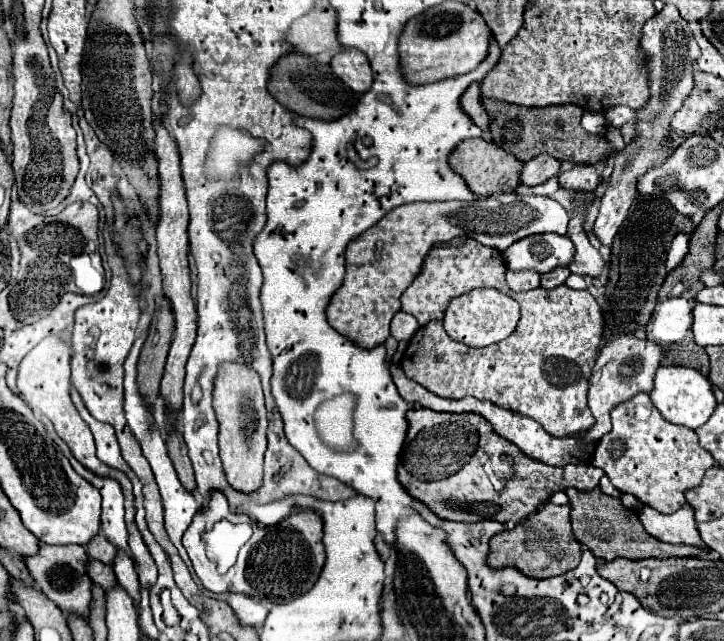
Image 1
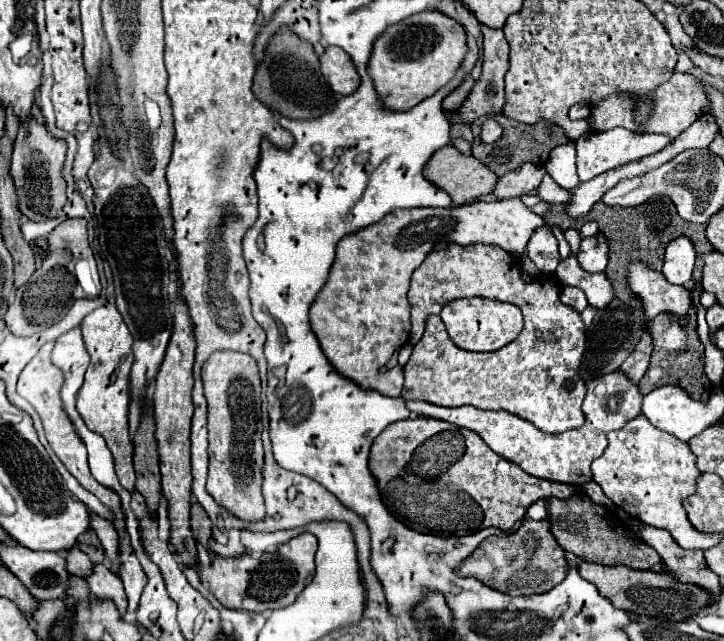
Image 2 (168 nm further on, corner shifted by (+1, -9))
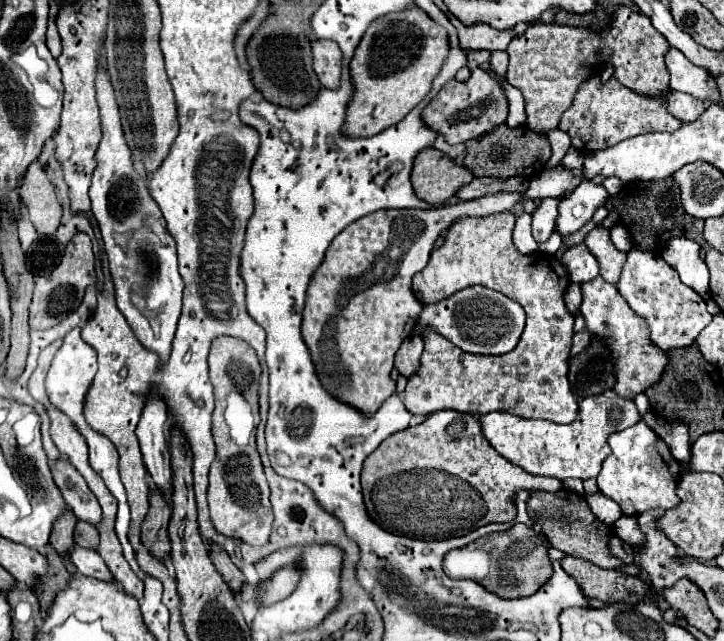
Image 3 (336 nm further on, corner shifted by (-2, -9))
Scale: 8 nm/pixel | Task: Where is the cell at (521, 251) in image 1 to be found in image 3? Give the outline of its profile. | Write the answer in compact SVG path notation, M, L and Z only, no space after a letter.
M542 199L538 203L536 211L532 213L532 235L538 243L548 241L548 237L552 235L556 215L558 215L558 199Z

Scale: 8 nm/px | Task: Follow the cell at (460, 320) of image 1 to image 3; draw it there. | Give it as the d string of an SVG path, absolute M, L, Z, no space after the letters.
M472 285L456 291L454 295L438 303L424 305L416 323L416 333L420 333L420 329L424 327L430 327L442 337L446 337L450 343L460 347L464 353L504 355L518 345L520 335L524 331L524 321L526 321L526 313L518 301L508 299L506 295L494 289Z

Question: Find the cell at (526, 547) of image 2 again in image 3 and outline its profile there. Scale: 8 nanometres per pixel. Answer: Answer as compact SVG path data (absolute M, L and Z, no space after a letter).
M516 523L512 529L502 533L490 533L474 543L452 549L444 555L442 569L450 579L470 579L480 583L490 593L502 597L502 599L516 599L516 597L528 597L534 595L546 579L552 575L550 559L546 553L548 545L542 533L536 533L534 529Z

